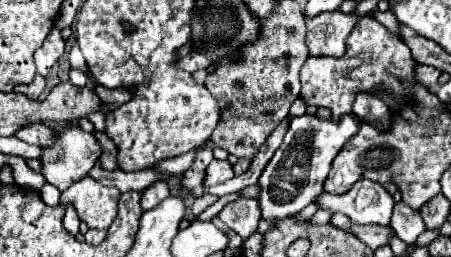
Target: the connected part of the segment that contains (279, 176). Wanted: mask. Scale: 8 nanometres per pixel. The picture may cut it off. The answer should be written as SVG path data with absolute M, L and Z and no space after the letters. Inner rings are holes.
M316 115L294 117L282 145L258 179L260 195L256 201L262 211L262 219L276 221L294 217L312 201L316 201L318 195L324 191L324 181L330 173L334 157L344 147L344 143L348 143L348 139L358 131L358 125L360 119L356 115L344 115L340 123L332 123L330 119L320 121Z

